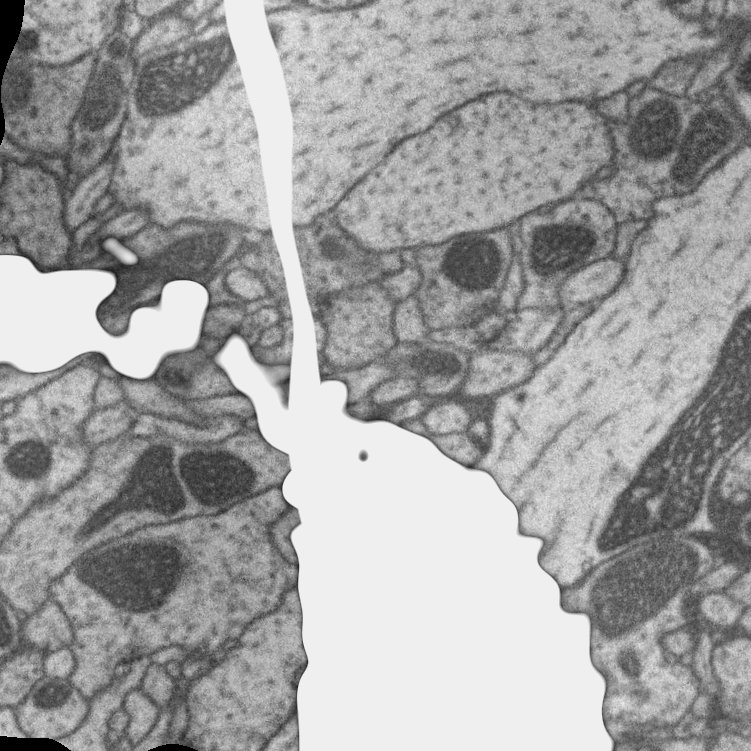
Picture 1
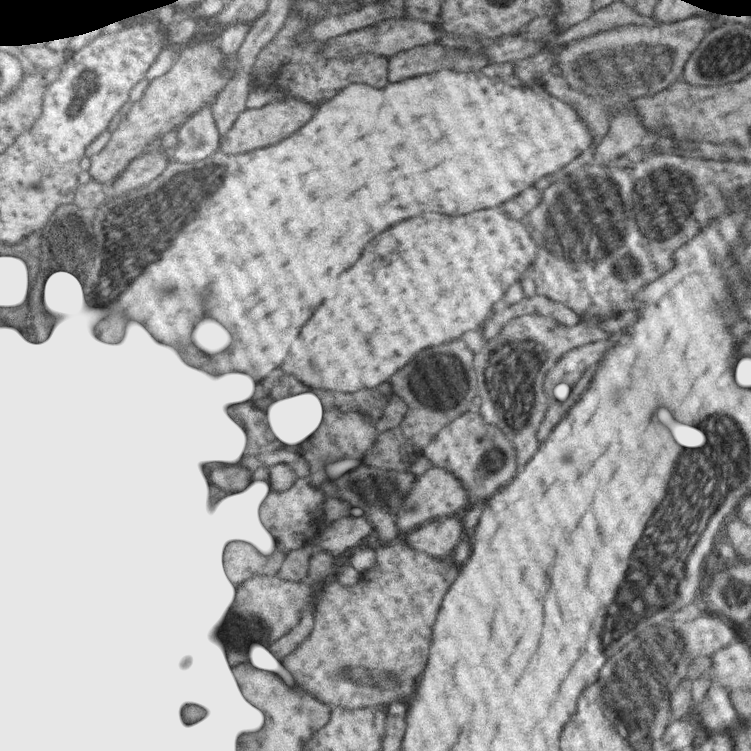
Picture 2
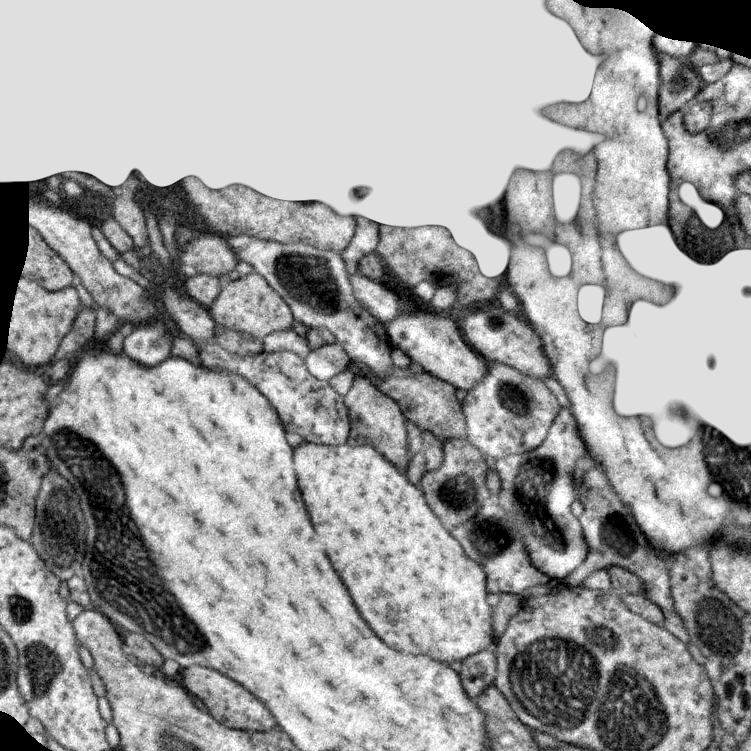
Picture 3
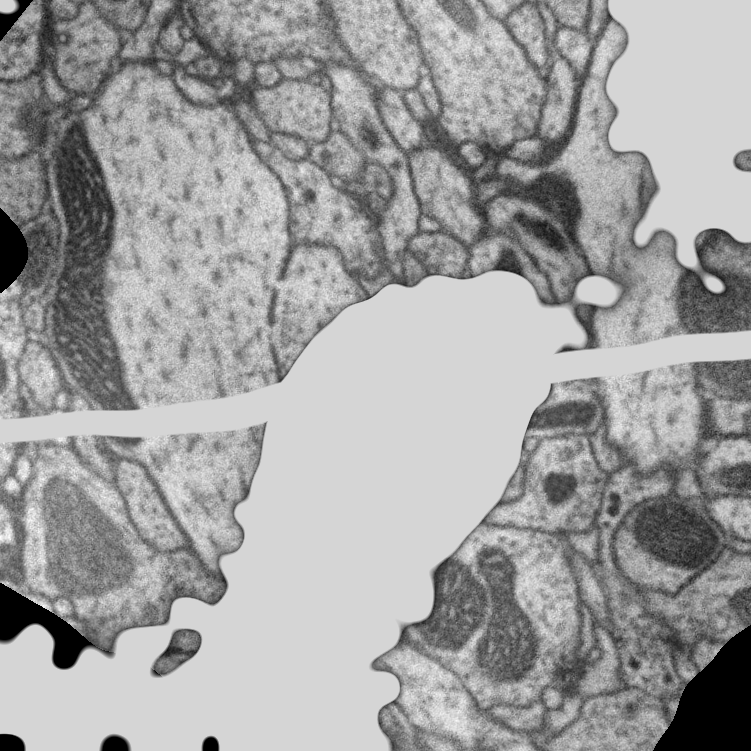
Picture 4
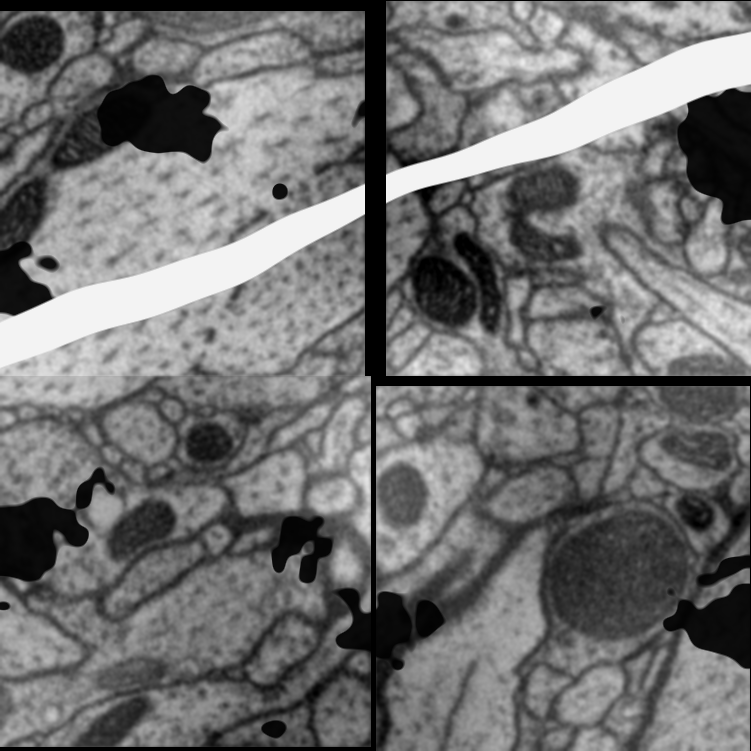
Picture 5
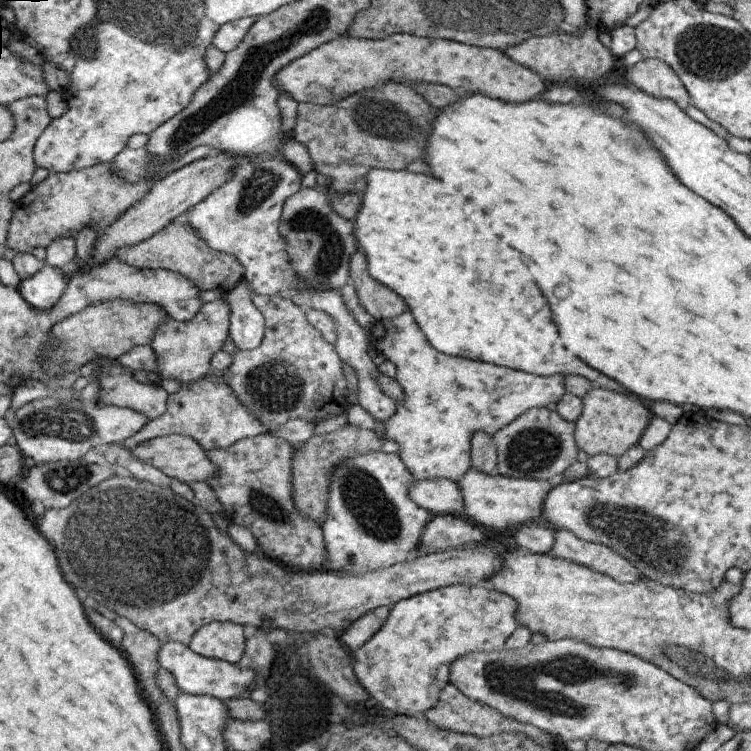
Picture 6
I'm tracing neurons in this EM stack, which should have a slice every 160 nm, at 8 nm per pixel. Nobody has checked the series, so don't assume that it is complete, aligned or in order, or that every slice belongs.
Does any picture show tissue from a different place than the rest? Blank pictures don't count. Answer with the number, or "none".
none

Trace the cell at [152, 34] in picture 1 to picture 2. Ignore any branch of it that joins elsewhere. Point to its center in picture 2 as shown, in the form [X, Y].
[145, 169]

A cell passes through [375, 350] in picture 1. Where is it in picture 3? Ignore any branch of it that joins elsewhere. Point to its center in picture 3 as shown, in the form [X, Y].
[374, 418]

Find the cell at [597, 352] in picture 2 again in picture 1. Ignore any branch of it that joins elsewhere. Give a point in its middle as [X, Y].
[591, 283]

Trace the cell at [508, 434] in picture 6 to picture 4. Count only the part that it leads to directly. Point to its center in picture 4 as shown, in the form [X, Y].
[338, 155]

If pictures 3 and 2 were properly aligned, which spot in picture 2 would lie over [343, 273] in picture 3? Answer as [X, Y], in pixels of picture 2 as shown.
[274, 565]

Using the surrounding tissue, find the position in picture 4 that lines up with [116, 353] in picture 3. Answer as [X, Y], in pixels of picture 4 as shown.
[161, 103]

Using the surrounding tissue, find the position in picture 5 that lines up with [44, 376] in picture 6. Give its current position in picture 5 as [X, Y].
[711, 402]

